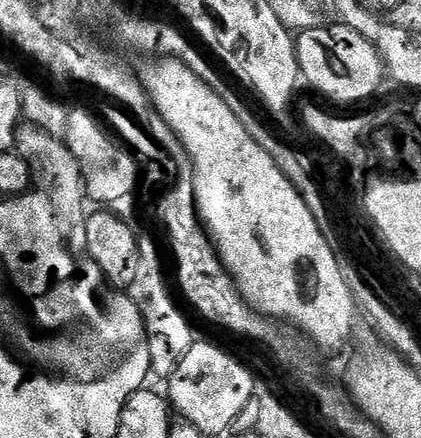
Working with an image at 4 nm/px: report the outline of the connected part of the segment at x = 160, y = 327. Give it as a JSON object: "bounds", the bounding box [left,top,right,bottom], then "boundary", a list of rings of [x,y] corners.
{"bounds":[126,236,194,380],"boundary":[[[146,236],[140,238],[138,276],[134,284],[130,284],[126,293],[132,303],[139,308],[144,321],[144,333],[148,335],[152,374],[160,377],[161,380],[167,380],[171,378],[174,368],[178,368],[182,356],[190,352],[194,335],[192,335],[192,326],[188,323],[187,316],[180,311],[181,303],[179,301],[176,303],[172,299],[171,292],[168,291],[168,282],[164,279],[164,266],[160,263],[160,254],[156,251],[155,244]]]}

